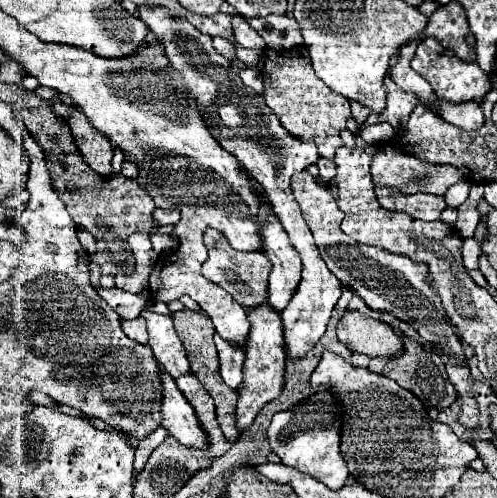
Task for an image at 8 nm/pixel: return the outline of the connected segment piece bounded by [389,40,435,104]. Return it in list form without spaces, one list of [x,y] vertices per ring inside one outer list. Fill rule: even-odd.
[[[411,40],[411,44],[403,44],[403,48],[397,52],[397,62],[391,66],[391,78],[393,82],[403,88],[405,92],[415,92],[415,96],[419,98],[419,102],[427,104],[429,100],[435,100],[433,88],[427,84],[427,80],[423,76],[419,76],[419,72],[415,72],[409,62],[415,56],[415,48],[419,46],[421,40]]]

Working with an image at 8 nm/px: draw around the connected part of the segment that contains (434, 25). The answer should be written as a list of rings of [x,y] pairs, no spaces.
[[[449,2],[439,6],[429,16],[423,34],[439,40],[445,48],[451,48],[455,56],[461,56],[461,60],[475,62],[475,46],[467,44],[467,36],[471,34],[471,30],[463,6],[459,2]]]

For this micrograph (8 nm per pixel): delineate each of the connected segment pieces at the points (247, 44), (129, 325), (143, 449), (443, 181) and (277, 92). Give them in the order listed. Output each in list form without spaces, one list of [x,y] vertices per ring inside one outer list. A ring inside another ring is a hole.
[[[233,14],[233,20],[231,20],[231,26],[233,26],[233,40],[235,40],[235,46],[239,48],[251,48],[251,50],[263,50],[265,44],[263,44],[263,38],[247,24],[245,18],[239,18],[237,14]]]
[[[141,316],[135,320],[123,320],[121,328],[131,340],[135,340],[139,344],[147,344],[147,326],[145,326],[145,320]]]
[[[159,426],[155,432],[151,433],[147,438],[143,439],[135,452],[134,471],[132,481],[134,482],[137,474],[144,468],[152,451],[163,442],[168,436],[163,426]]]
[[[385,146],[381,148],[373,160],[371,160],[371,176],[375,184],[387,184],[387,186],[395,186],[399,188],[403,194],[417,194],[417,192],[429,192],[429,194],[437,194],[443,196],[447,192],[447,188],[459,180],[463,180],[463,172],[455,166],[443,166],[443,164],[431,164],[425,160],[419,160],[415,156],[403,154],[401,150],[393,148],[393,146]]]
[[[305,46],[293,50],[273,52],[273,56],[265,58],[263,68],[265,82],[265,100],[269,108],[279,116],[281,124],[299,140],[315,142],[319,148],[319,156],[333,158],[335,150],[343,144],[341,130],[347,128],[347,120],[353,116],[349,100],[327,88],[315,70],[311,68],[311,56]]]

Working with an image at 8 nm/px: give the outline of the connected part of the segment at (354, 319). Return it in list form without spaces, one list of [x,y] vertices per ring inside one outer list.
[[[357,310],[345,312],[339,320],[337,336],[349,350],[371,358],[395,360],[403,354],[403,340],[389,324],[369,318]]]

